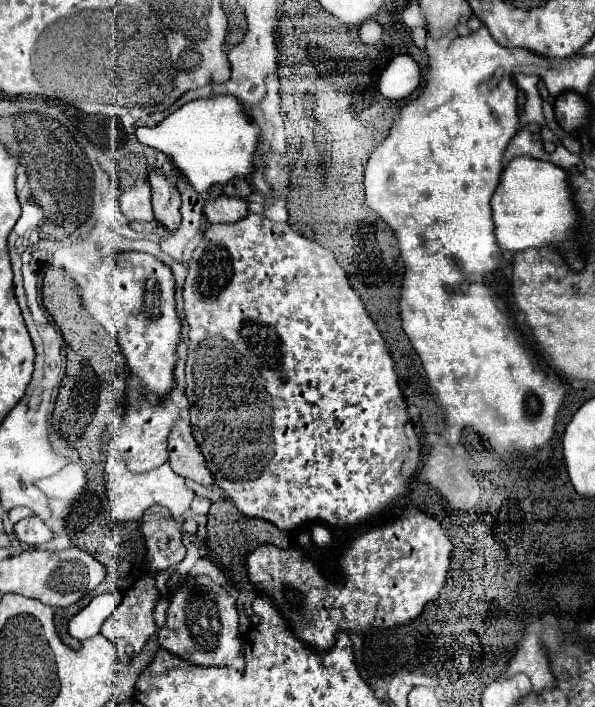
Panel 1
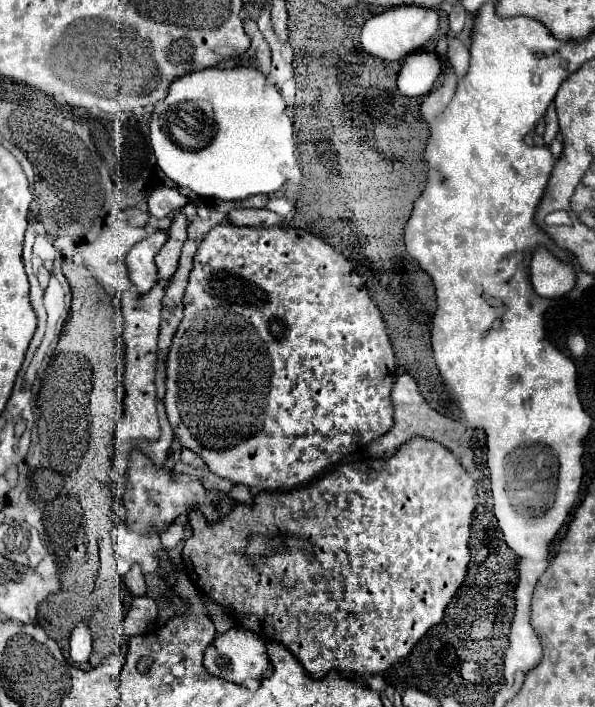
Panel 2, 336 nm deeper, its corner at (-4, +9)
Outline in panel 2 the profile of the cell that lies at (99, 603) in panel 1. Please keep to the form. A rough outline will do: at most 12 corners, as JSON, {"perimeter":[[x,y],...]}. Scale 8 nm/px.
{"perimeter":[[85,623],[71,633],[69,657],[85,663],[91,653],[91,633]]}

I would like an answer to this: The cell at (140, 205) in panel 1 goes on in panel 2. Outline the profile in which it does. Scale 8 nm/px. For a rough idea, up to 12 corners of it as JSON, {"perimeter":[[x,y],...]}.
{"perimeter":[[171,187],[149,195],[149,213],[157,219],[189,203],[187,195]]}

